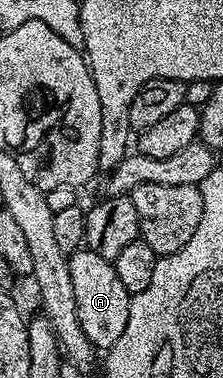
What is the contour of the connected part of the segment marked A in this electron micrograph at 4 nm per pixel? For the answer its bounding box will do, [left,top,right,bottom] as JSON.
[67,250,132,350]

